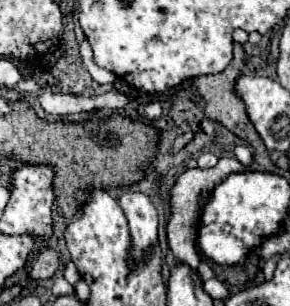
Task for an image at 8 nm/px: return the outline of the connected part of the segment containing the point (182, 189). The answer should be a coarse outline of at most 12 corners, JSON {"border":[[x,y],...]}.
{"border":[[236,157],[186,169],[170,189],[168,243],[178,263],[198,269],[194,247],[200,193],[230,173]]}

